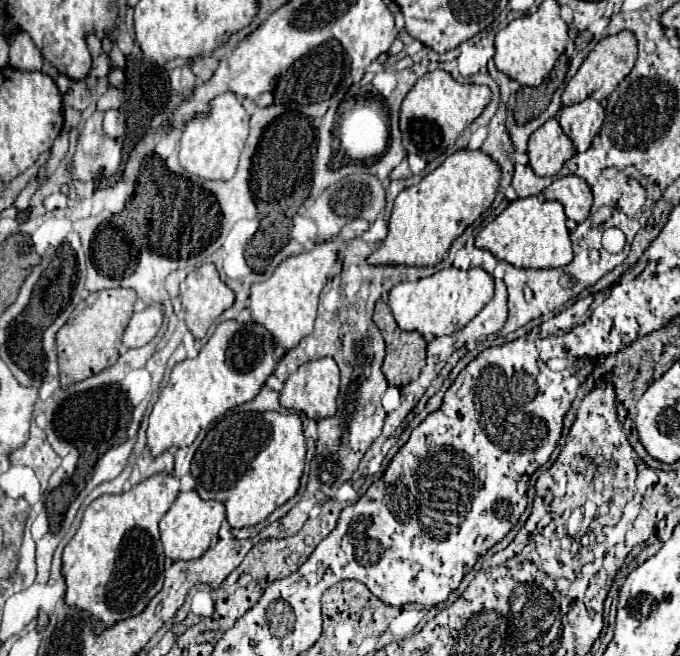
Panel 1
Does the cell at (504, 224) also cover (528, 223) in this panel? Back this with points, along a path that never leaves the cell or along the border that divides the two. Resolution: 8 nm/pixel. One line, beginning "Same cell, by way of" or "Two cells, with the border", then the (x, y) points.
Same cell, by way of (514, 231)

